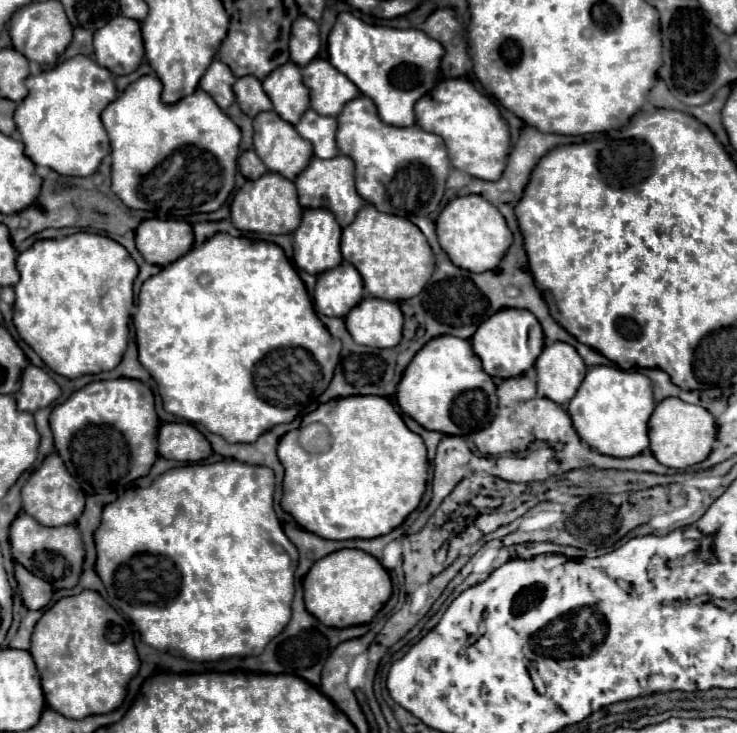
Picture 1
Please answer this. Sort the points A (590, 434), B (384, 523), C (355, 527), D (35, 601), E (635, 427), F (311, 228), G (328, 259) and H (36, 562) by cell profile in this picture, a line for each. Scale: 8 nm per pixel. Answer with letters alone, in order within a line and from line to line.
A E
B C
D
F G
H

